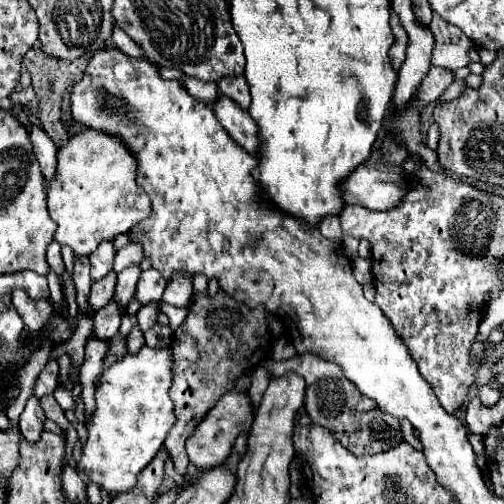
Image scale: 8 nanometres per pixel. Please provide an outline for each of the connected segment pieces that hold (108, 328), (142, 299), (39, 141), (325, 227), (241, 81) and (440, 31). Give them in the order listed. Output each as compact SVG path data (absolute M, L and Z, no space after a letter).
M111 300L107 306L103 306L101 310L97 310L93 314L93 330L91 330L91 336L93 338L101 338L101 340L113 338L117 334L117 330L119 330L121 318L123 318L123 314L119 314L117 306Z
M149 268L149 270L141 272L141 278L139 278L137 290L135 290L135 298L143 306L149 304L149 302L159 302L165 286L167 286L165 278L155 268Z
M31 126L29 128L29 140L33 144L33 154L41 166L41 172L43 176L49 180L53 178L53 172L55 172L55 164L57 164L57 146L55 142L49 138L49 134L37 126Z
M327 216L327 218L321 222L319 232L321 232L325 238L329 238L329 240L341 240L341 238L343 238L337 216Z
M233 76L233 78L221 78L219 80L219 90L221 94L229 96L233 102L237 102L243 110L249 108L251 104L251 96L249 96L249 86L247 80L243 76Z
M439 14L433 16L429 24L435 34L435 50L433 50L433 66L441 66L447 70L459 70L471 64L469 50L475 50L473 38L467 38L457 26L445 22Z

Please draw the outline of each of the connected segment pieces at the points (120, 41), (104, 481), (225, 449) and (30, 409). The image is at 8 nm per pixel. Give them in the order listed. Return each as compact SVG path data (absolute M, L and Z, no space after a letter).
M113 26L113 34L111 34L111 40L113 40L113 44L119 48L119 50L123 50L125 54L129 54L129 56L145 56L143 54L143 50L119 28L119 26Z
M143 346L137 354L127 354L109 368L103 370L97 382L95 390L95 410L89 418L85 418L85 428L89 432L87 442L83 444L81 460L77 462L77 468L91 476L101 490L107 494L123 494L129 492L135 486L137 474L153 460L153 456L163 448L165 436L169 432L169 426L175 424L173 414L173 400L169 398L171 388L171 354L169 348L149 348Z
M231 390L229 394L225 394L209 410L209 414L205 414L203 422L197 424L193 434L187 438L187 456L189 456L189 460L197 468L201 468L201 470L211 470L215 466L221 466L227 460L227 456L229 456L231 448L233 448L235 438L241 432L249 430L251 424L253 424L253 414L251 414L251 400L249 400L249 396L245 392Z
M31 396L27 400L25 410L19 416L19 430L27 440L37 442L43 432L43 422L45 422L45 412L41 408L41 402L37 396Z

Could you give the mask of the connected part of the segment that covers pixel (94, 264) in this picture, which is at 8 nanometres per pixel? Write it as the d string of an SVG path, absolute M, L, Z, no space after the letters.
M101 242L101 246L89 256L89 260L91 260L91 280L101 280L105 274L111 272L113 256L115 256L113 244Z

